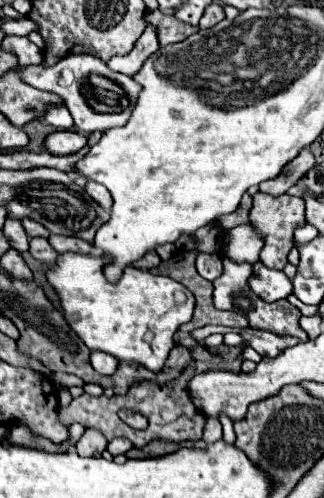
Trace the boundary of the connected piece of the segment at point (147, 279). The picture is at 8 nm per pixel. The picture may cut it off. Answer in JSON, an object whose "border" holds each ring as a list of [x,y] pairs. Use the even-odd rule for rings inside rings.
{"border":[[[67,252],[61,254],[55,268],[47,272],[49,284],[61,298],[65,320],[89,350],[103,350],[91,352],[91,364],[99,374],[115,374],[119,360],[143,364],[147,370],[159,374],[175,346],[175,332],[181,324],[187,324],[193,318],[195,298],[183,284],[133,266],[125,268],[117,284],[109,284],[101,268],[103,258]],[[175,292],[185,292],[187,302],[175,304]]]}

